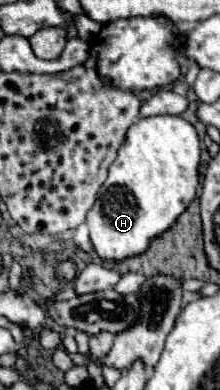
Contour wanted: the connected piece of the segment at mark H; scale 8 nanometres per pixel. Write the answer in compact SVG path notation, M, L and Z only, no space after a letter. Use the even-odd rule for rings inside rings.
M172 115L138 119L128 129L118 157L110 165L108 179L86 217L90 239L98 255L106 261L116 261L146 251L148 243L166 231L194 199L198 189L198 165L200 139L186 119Z

